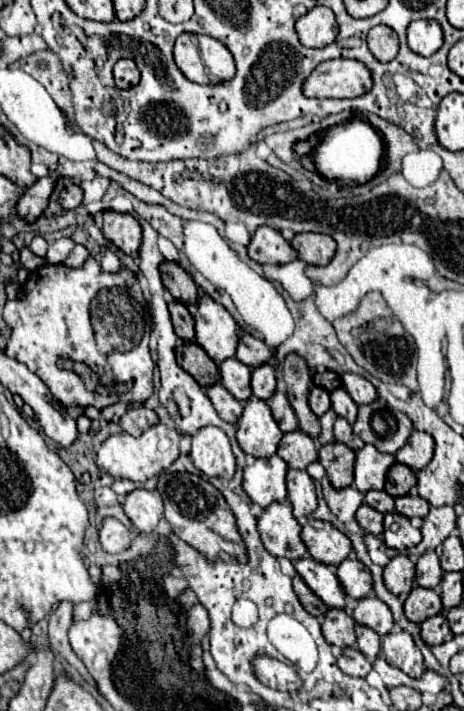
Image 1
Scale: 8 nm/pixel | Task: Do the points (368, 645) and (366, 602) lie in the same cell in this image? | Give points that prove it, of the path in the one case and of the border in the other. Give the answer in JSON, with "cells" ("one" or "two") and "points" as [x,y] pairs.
{"cells":"two","points":[[356,623],[370,627],[382,638]]}

